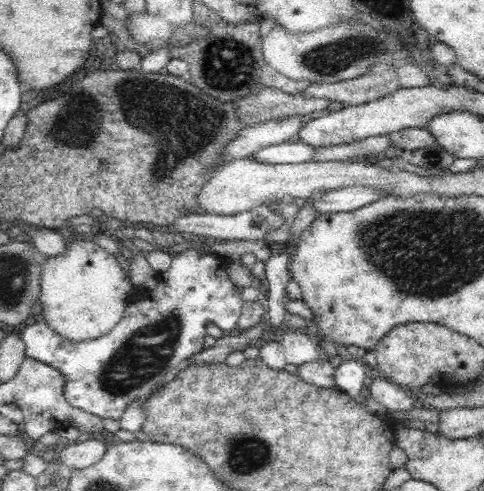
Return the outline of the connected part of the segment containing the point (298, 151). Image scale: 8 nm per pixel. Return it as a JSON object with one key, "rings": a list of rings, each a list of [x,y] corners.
{"rings":[[[288,141],[274,146],[260,148],[252,154],[252,161],[260,164],[300,164],[310,162],[314,158],[315,147],[306,143],[290,143]]]}

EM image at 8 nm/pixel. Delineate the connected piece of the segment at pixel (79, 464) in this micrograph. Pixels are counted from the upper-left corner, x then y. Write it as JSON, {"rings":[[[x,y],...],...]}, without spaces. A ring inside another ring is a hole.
{"rings":[[[89,439],[84,442],[72,442],[56,455],[64,464],[73,469],[83,469],[96,464],[106,454],[104,440]]]}

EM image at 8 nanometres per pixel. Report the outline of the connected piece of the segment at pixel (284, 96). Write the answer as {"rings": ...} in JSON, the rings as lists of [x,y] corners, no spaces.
{"rings":[[[267,87],[256,94],[236,98],[232,104],[237,108],[237,118],[244,128],[268,120],[282,120],[326,111],[331,101],[324,98],[302,98],[301,94],[292,95]]]}

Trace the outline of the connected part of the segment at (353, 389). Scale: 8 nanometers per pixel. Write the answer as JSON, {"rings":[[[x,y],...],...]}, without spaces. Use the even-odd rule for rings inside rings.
{"rings":[[[357,359],[347,360],[342,362],[338,368],[334,370],[334,380],[336,387],[344,391],[358,404],[366,408],[361,390],[364,385],[366,365]]]}

